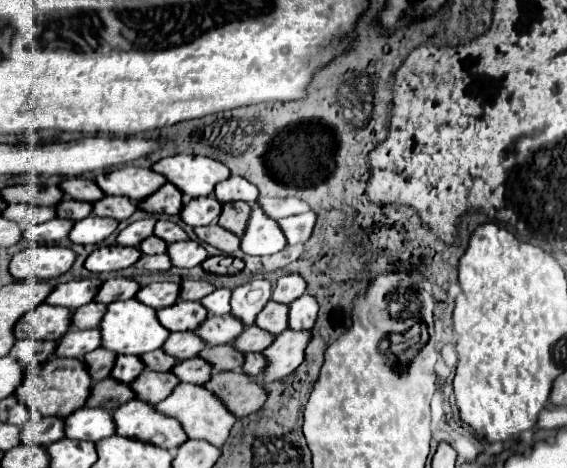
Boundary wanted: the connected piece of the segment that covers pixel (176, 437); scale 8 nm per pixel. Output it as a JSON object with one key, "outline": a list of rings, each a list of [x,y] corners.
{"outline":[[[138,399],[128,401],[114,411],[114,425],[116,435],[138,439],[168,451],[178,449],[188,439],[176,419],[160,415],[152,405]]]}

